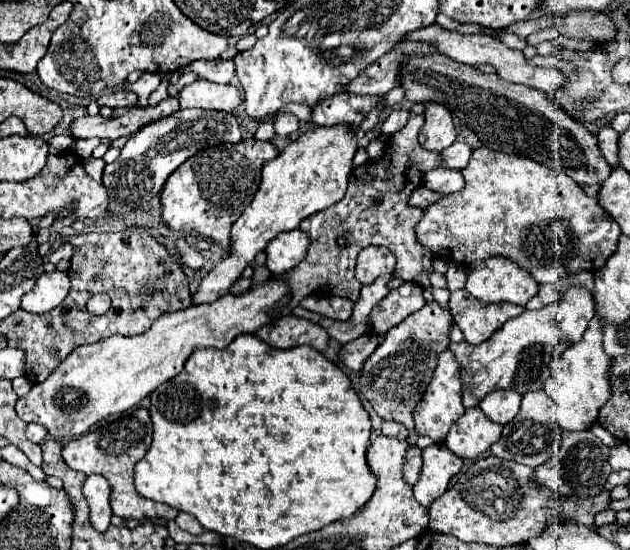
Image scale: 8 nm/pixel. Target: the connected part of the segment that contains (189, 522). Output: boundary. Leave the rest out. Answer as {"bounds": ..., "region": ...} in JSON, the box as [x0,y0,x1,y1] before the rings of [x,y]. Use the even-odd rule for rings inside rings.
{"bounds":[176,512,206,534],"region":[[[180,512],[180,514],[176,516],[176,524],[178,524],[182,530],[190,532],[190,534],[202,534],[202,532],[206,532],[206,528],[200,526],[200,522],[196,522],[196,518],[192,518],[192,514]]]}

